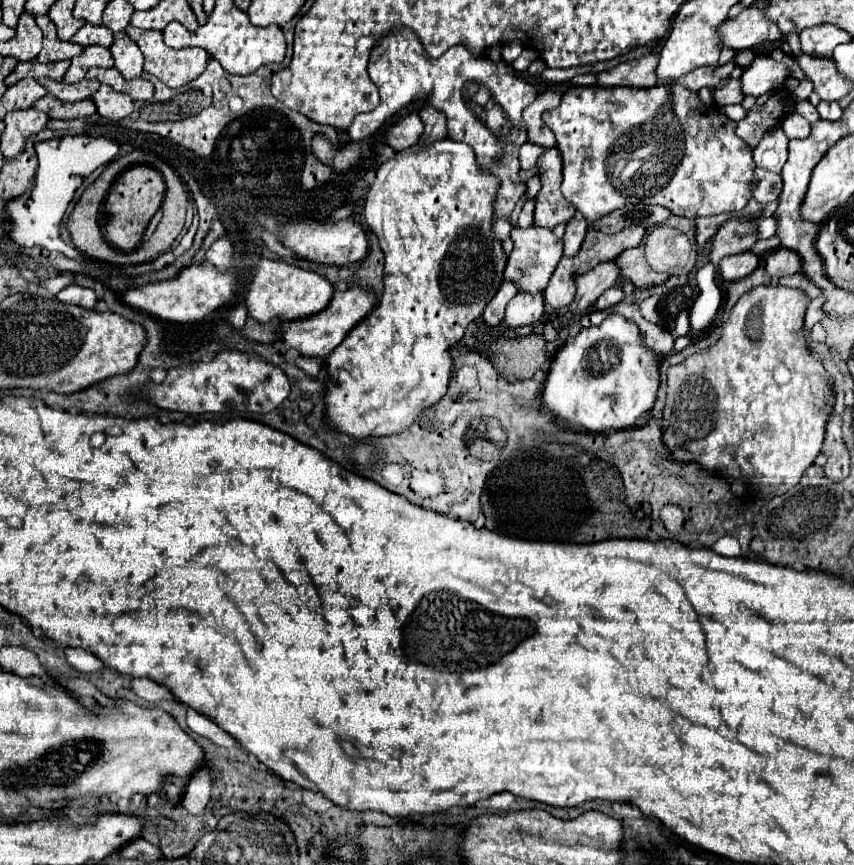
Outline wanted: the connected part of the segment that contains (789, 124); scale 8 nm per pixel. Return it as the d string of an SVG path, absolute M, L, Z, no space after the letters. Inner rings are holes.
M799 113L787 115L783 127L785 127L785 133L789 139L805 139L811 133L811 123L805 117L801 117Z

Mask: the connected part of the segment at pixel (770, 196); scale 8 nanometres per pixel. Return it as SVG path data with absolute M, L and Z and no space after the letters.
M755 169L755 171L757 171L755 175L759 177L759 183L753 189L753 199L757 199L759 203L775 201L781 195L781 187L783 187L781 175L765 171L765 169Z

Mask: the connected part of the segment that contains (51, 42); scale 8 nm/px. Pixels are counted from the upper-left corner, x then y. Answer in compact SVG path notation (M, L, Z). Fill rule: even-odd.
M47 15L37 17L37 25L43 31L43 49L37 55L37 61L41 61L41 63L53 63L53 61L73 59L75 55L81 55L83 47L81 45L73 45L69 41L61 41L57 37L57 33L55 33L53 21Z

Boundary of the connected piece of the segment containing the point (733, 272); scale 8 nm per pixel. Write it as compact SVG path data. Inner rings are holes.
M745 251L745 253L737 253L737 255L729 255L725 259L721 259L719 263L719 271L723 275L725 281L735 281L735 279L743 279L749 273L753 273L759 265L759 255L755 255L753 251Z

